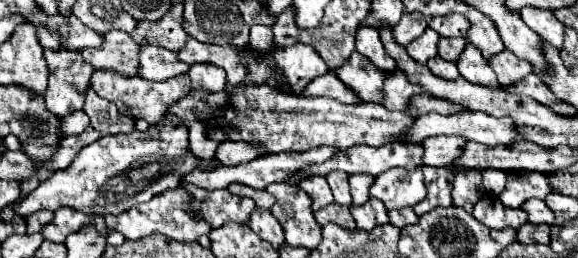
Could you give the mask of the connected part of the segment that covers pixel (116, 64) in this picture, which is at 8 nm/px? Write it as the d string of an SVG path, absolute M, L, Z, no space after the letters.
M113 30L105 34L105 42L99 48L89 48L83 54L85 62L93 66L93 70L113 70L127 78L137 76L139 66L139 50L141 46L133 42L133 38L125 32Z

